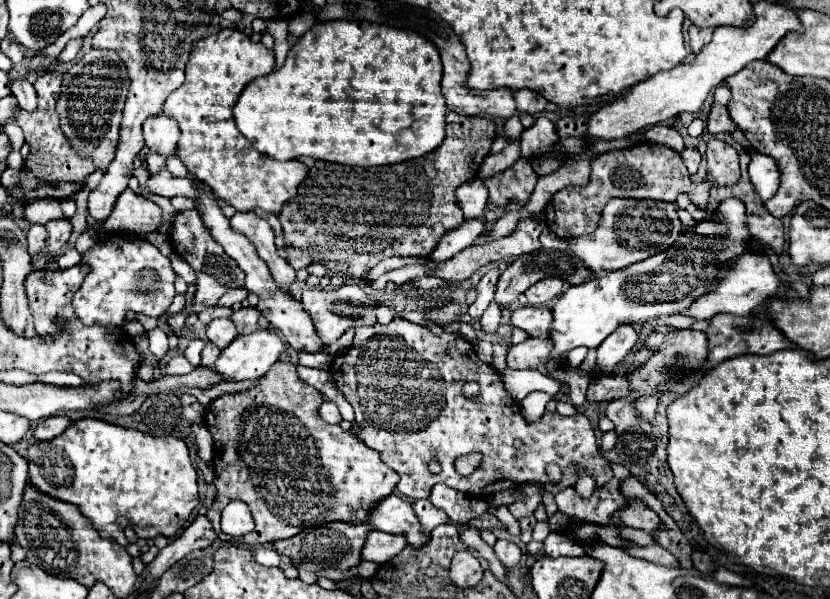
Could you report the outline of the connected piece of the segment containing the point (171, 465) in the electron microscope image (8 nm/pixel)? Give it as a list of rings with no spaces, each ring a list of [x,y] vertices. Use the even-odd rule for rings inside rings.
[[[78,419],[50,441],[38,441],[28,449],[30,481],[44,493],[52,493],[80,507],[94,529],[108,537],[118,535],[122,525],[132,525],[138,537],[172,537],[188,521],[192,509],[200,505],[198,473],[190,461],[190,449],[180,437],[150,437],[148,433],[118,427],[100,419]]]

